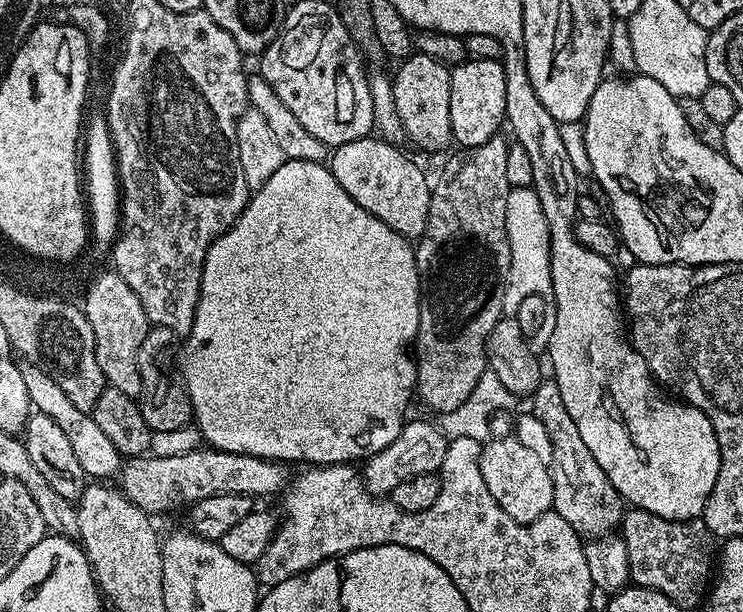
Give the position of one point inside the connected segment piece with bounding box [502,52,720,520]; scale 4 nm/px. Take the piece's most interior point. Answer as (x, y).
(662, 457)

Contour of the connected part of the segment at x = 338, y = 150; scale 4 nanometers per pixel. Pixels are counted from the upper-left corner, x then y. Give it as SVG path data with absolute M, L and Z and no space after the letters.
M367 135L361 140L335 145L330 152L332 177L371 216L378 217L400 236L419 238L424 235L424 227L428 225L432 201L430 180L428 184L423 170L402 149L392 145L395 143L384 138L372 139L371 135Z

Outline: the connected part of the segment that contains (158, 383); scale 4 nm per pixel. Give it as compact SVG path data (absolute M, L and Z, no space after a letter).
M152 326L149 327L146 338L142 338L142 346L138 346L138 370L142 378L138 403L142 418L146 418L146 426L156 434L187 429L194 420L188 392L183 383L174 379L174 357L178 352L176 336L173 329Z

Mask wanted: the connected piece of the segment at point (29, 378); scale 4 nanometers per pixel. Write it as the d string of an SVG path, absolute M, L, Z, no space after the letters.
M24 362L20 364L20 373L33 409L46 414L46 418L54 418L54 423L66 433L66 439L74 449L74 454L78 457L85 477L96 482L111 481L108 479L111 476L113 479L122 467L122 457L114 446L114 442L110 442L110 438L102 434L98 422L94 422L91 414L78 410L78 406L74 406L74 402L66 398L62 386L58 386L58 382L54 382L54 378L50 378L50 374L46 374L42 368L36 368L33 364Z

